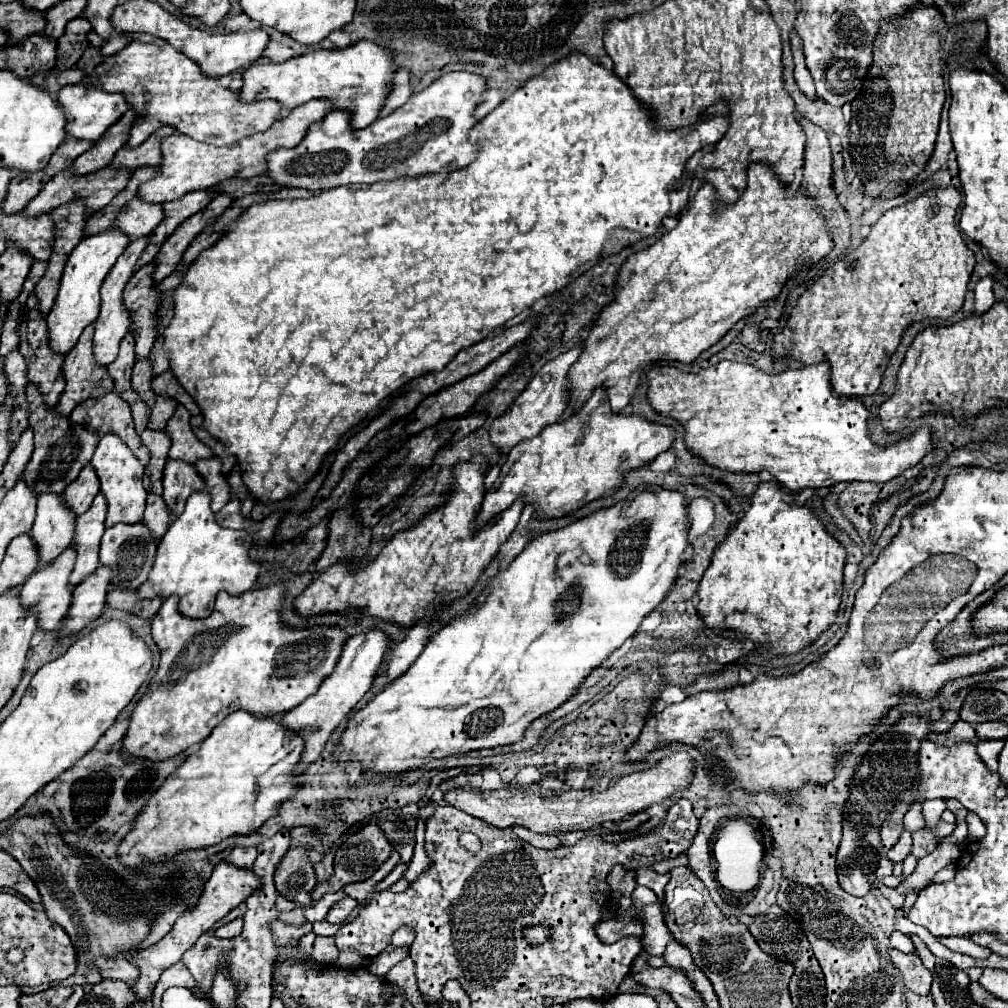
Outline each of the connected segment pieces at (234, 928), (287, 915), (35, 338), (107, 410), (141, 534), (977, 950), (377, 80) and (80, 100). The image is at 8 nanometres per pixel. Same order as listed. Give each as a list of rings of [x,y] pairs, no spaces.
[[[235,918],[233,922],[219,926],[219,928],[215,930],[215,934],[217,934],[219,938],[233,938],[233,936],[237,936],[237,932],[239,932],[241,928],[243,928],[243,918]]]
[[[299,906],[299,908],[291,910],[291,912],[283,912],[283,914],[281,914],[281,918],[285,918],[285,922],[287,922],[287,924],[301,926],[301,924],[305,924],[305,922],[307,922],[303,912],[305,912],[305,906]]]
[[[31,294],[29,300],[27,300],[27,316],[23,316],[19,348],[21,348],[21,352],[25,352],[25,360],[29,360],[29,382],[39,384],[39,390],[45,396],[45,400],[49,402],[49,406],[55,406],[59,396],[61,396],[61,392],[65,390],[65,378],[63,378],[63,360],[65,360],[65,354],[59,354],[59,352],[55,352],[49,346],[47,320],[45,320],[45,316],[39,310],[35,294]]]
[[[107,392],[101,398],[81,402],[71,412],[71,420],[97,430],[101,436],[107,432],[117,432],[117,436],[121,436],[121,440],[143,464],[149,462],[149,450],[135,432],[129,402],[125,402],[117,392]]]
[[[135,522],[135,524],[115,524],[111,528],[105,530],[103,540],[101,540],[101,564],[111,566],[113,576],[111,576],[111,584],[117,588],[139,588],[155,562],[155,552],[157,552],[157,538],[153,536],[153,532],[143,524],[143,522]]]
[[[945,938],[945,940],[941,940],[941,942],[943,942],[947,948],[951,948],[953,952],[967,954],[967,956],[977,958],[977,960],[989,958],[989,950],[983,948],[983,946],[979,946],[979,944],[975,944],[975,942],[969,940],[969,938]]]
[[[359,40],[347,48],[321,48],[297,58],[289,58],[281,64],[269,62],[269,64],[253,64],[245,70],[243,74],[243,88],[241,88],[241,98],[247,102],[253,100],[265,100],[265,98],[275,98],[279,100],[285,108],[295,108],[305,104],[307,100],[313,98],[329,98],[335,108],[349,108],[353,112],[353,126],[355,128],[365,128],[373,124],[379,118],[381,108],[385,106],[385,100],[393,88],[393,78],[395,78],[395,66],[393,66],[393,52],[387,46],[377,46],[375,42],[369,40]]]
[[[69,84],[59,90],[57,98],[61,100],[61,106],[65,108],[65,116],[69,120],[67,132],[75,138],[87,138],[87,140],[99,140],[103,132],[109,126],[113,126],[123,116],[123,112],[129,108],[125,94],[121,92],[111,94],[97,86],[85,86],[85,84]]]

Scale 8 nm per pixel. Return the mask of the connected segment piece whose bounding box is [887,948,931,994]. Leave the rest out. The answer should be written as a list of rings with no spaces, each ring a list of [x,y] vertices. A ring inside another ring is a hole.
[[[889,948],[891,962],[901,970],[905,986],[915,994],[929,994],[931,990],[931,972],[921,964],[917,954],[905,954],[895,948]]]

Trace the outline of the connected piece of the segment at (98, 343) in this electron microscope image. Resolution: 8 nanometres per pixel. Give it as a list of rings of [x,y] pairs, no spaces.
[[[141,236],[141,238],[133,240],[125,248],[125,252],[119,256],[119,260],[111,268],[107,280],[101,286],[101,312],[99,312],[99,318],[95,320],[95,336],[93,336],[93,354],[95,354],[97,364],[101,364],[101,366],[107,366],[117,358],[119,344],[121,344],[123,336],[129,332],[129,328],[131,328],[131,314],[129,314],[129,308],[123,304],[123,290],[125,290],[129,278],[133,276],[137,260],[141,258],[147,244],[149,244],[149,236]]]

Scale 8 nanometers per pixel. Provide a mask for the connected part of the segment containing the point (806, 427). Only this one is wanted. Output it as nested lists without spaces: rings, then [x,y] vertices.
[[[721,360],[719,364],[715,366],[709,366],[709,368],[703,368],[699,370],[697,374],[685,374],[681,372],[679,368],[675,366],[653,366],[649,372],[647,372],[647,378],[649,378],[649,392],[647,392],[647,398],[651,402],[651,406],[661,412],[661,414],[667,414],[667,416],[673,416],[677,418],[687,434],[685,434],[685,442],[687,442],[687,448],[691,450],[691,454],[697,454],[701,456],[703,460],[707,460],[709,464],[713,466],[719,466],[723,470],[731,470],[731,472],[761,472],[761,470],[769,470],[773,480],[781,482],[787,490],[791,492],[799,492],[803,488],[823,488],[823,486],[833,486],[837,482],[847,482],[847,480],[869,480],[869,482],[887,482],[895,476],[899,476],[903,470],[915,466],[925,454],[929,454],[933,450],[933,442],[931,442],[931,428],[929,426],[921,426],[915,434],[909,434],[909,436],[903,436],[899,438],[899,442],[887,446],[887,448],[881,448],[877,446],[871,436],[869,436],[869,410],[863,402],[859,402],[857,398],[847,398],[847,396],[837,396],[831,388],[831,366],[827,360],[819,362],[819,364],[811,364],[811,366],[801,366],[801,368],[789,368],[781,374],[769,374],[765,370],[759,370],[757,366],[753,364],[745,364],[745,362],[731,362],[731,360]]]

